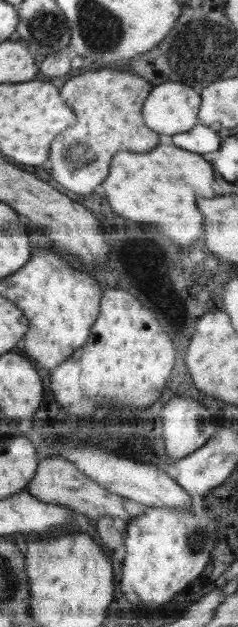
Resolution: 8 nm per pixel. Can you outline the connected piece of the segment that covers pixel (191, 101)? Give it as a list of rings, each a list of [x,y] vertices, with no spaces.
[[[177,82],[155,86],[143,106],[145,124],[159,134],[169,136],[191,130],[199,123],[201,95]]]

